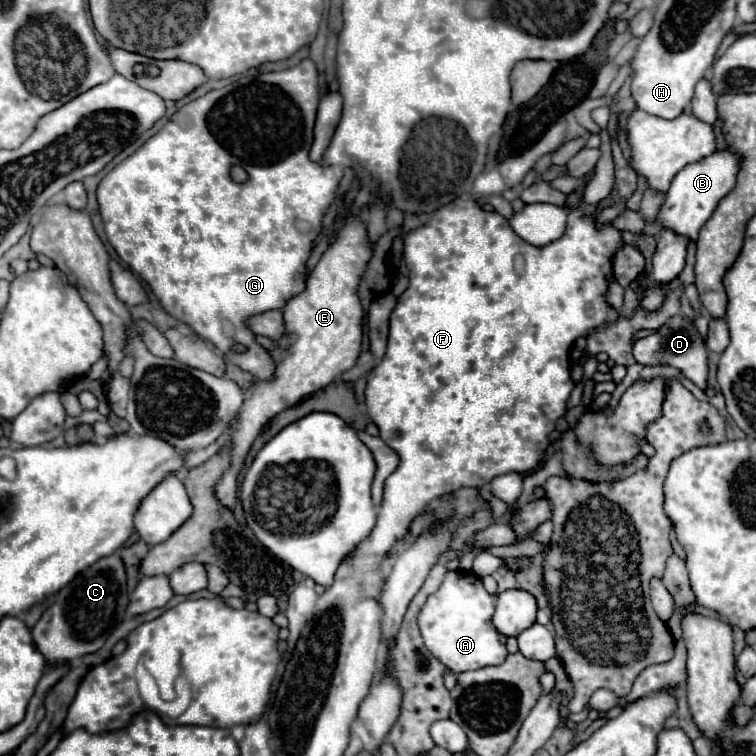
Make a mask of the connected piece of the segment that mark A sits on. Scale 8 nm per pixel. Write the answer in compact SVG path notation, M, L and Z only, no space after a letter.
M448 571L440 589L432 593L418 613L418 627L428 651L444 663L452 673L468 669L480 669L488 665L500 665L508 651L504 649L500 635L490 623L494 613L494 595L490 595L480 577L472 571Z

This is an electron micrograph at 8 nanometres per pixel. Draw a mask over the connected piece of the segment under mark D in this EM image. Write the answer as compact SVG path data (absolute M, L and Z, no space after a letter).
M674 315L670 317L660 329L656 329L652 335L642 337L634 343L634 359L640 365L648 365L648 367L656 367L656 365L670 365L678 371L682 371L682 375L686 379L690 379L692 383L696 383L700 389L706 389L706 379L708 379L708 345L706 339L700 335L700 331L696 329L694 321L684 317L684 315Z

